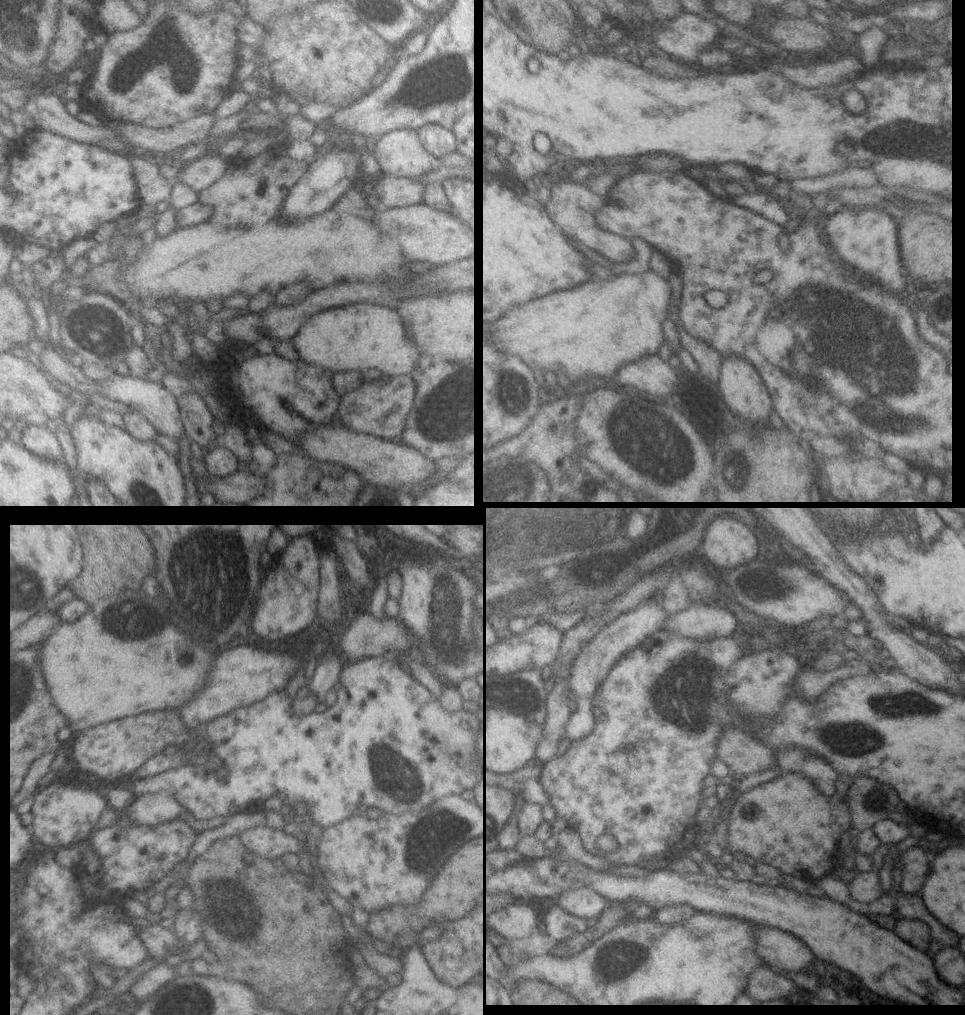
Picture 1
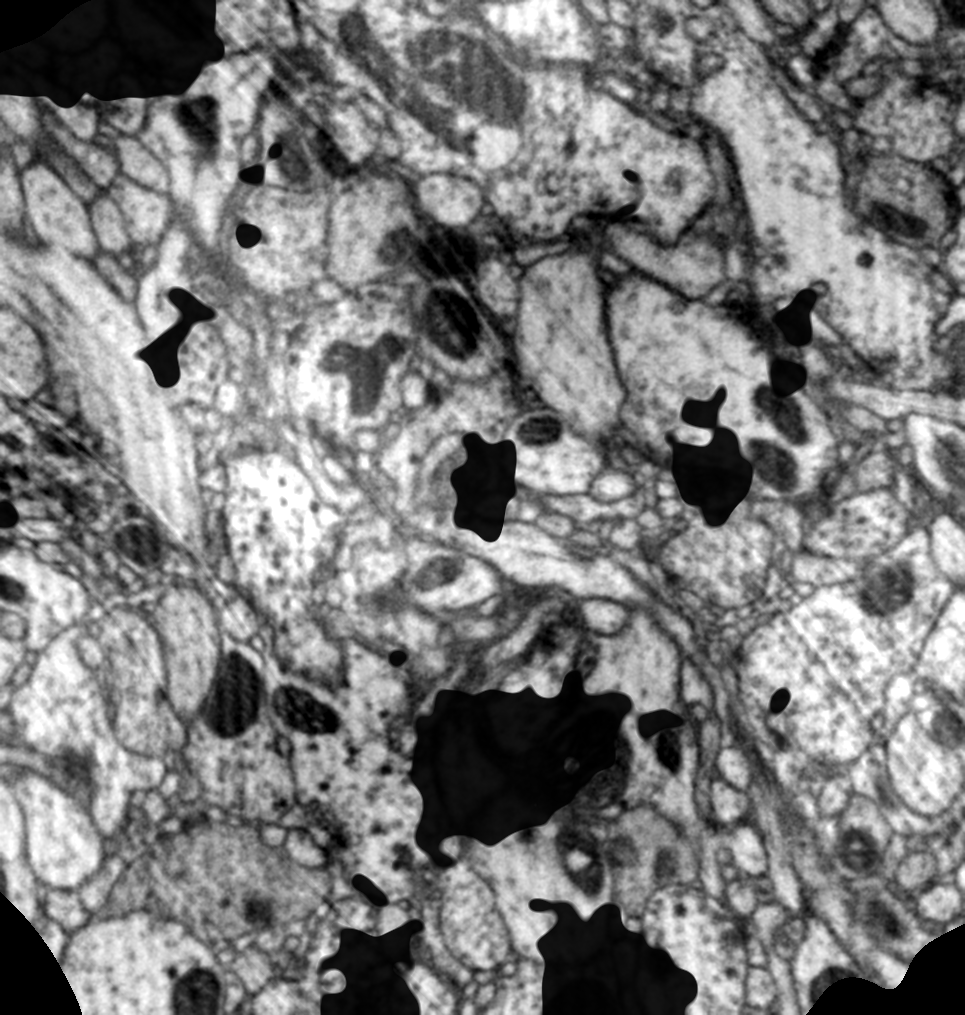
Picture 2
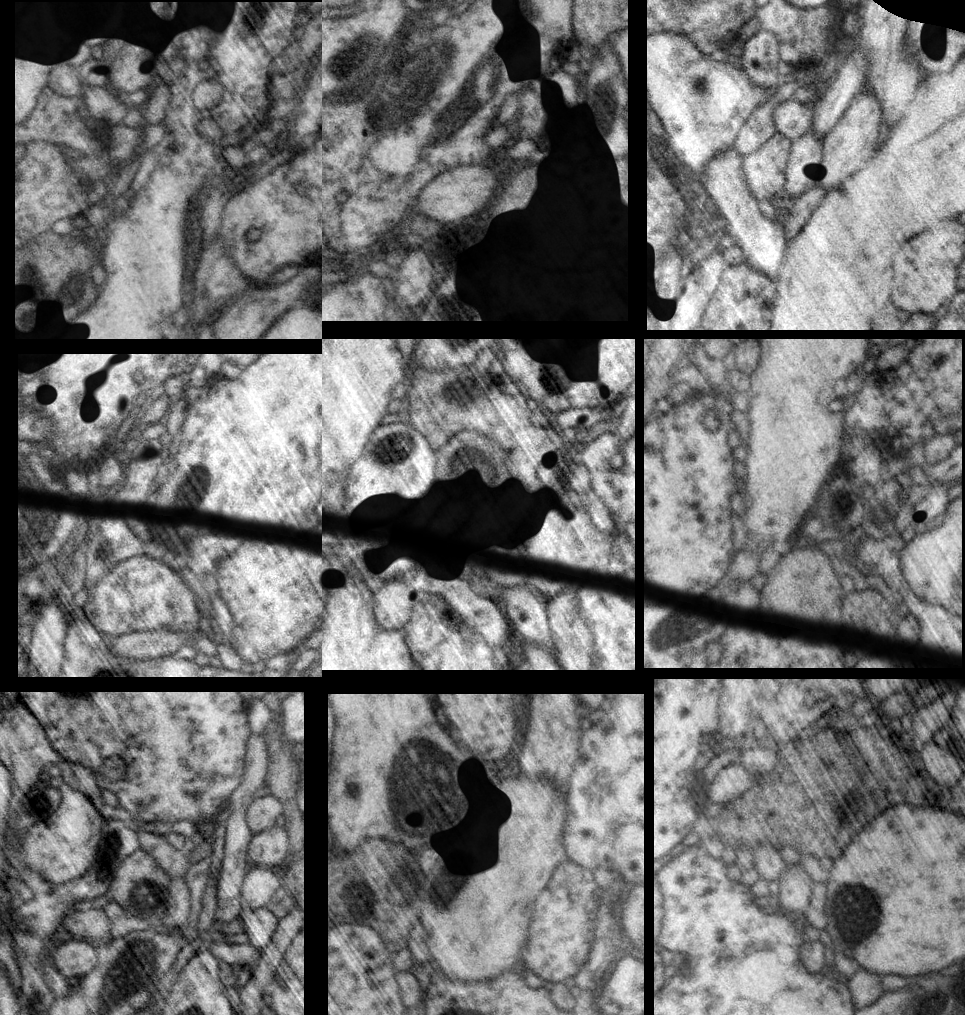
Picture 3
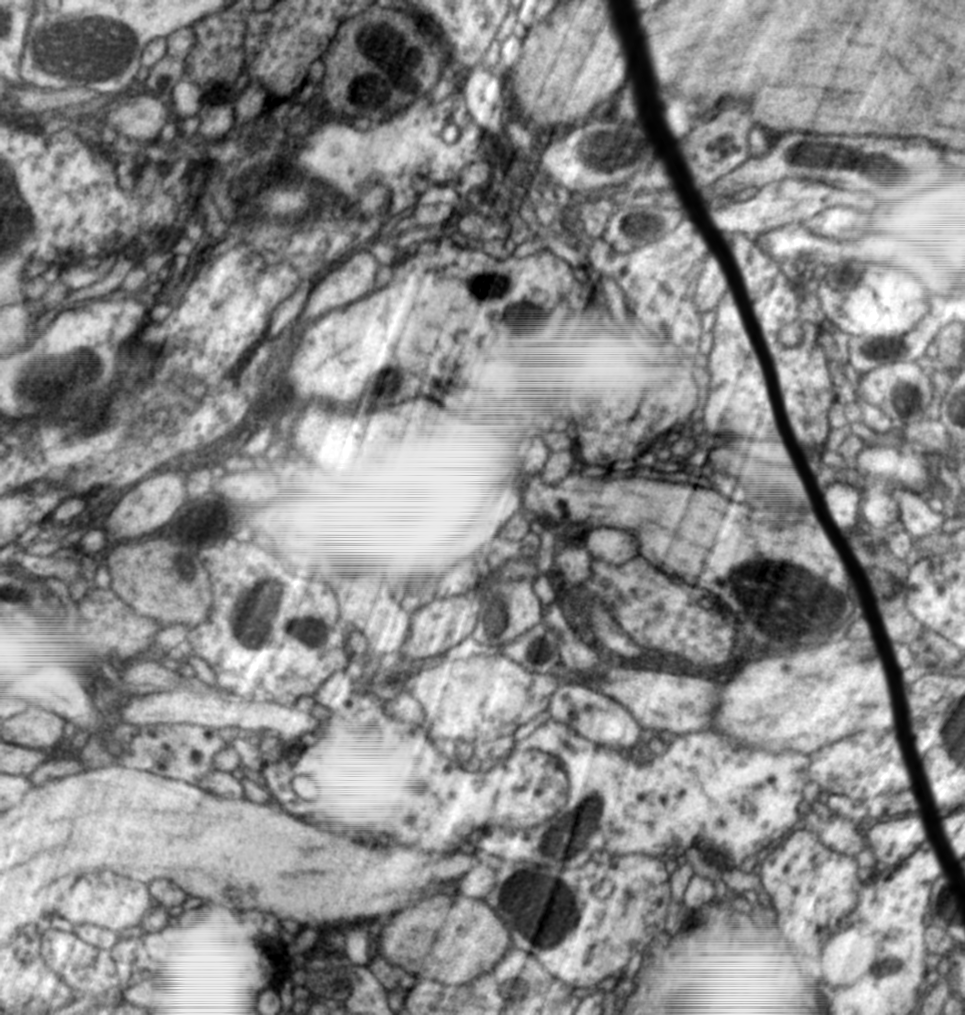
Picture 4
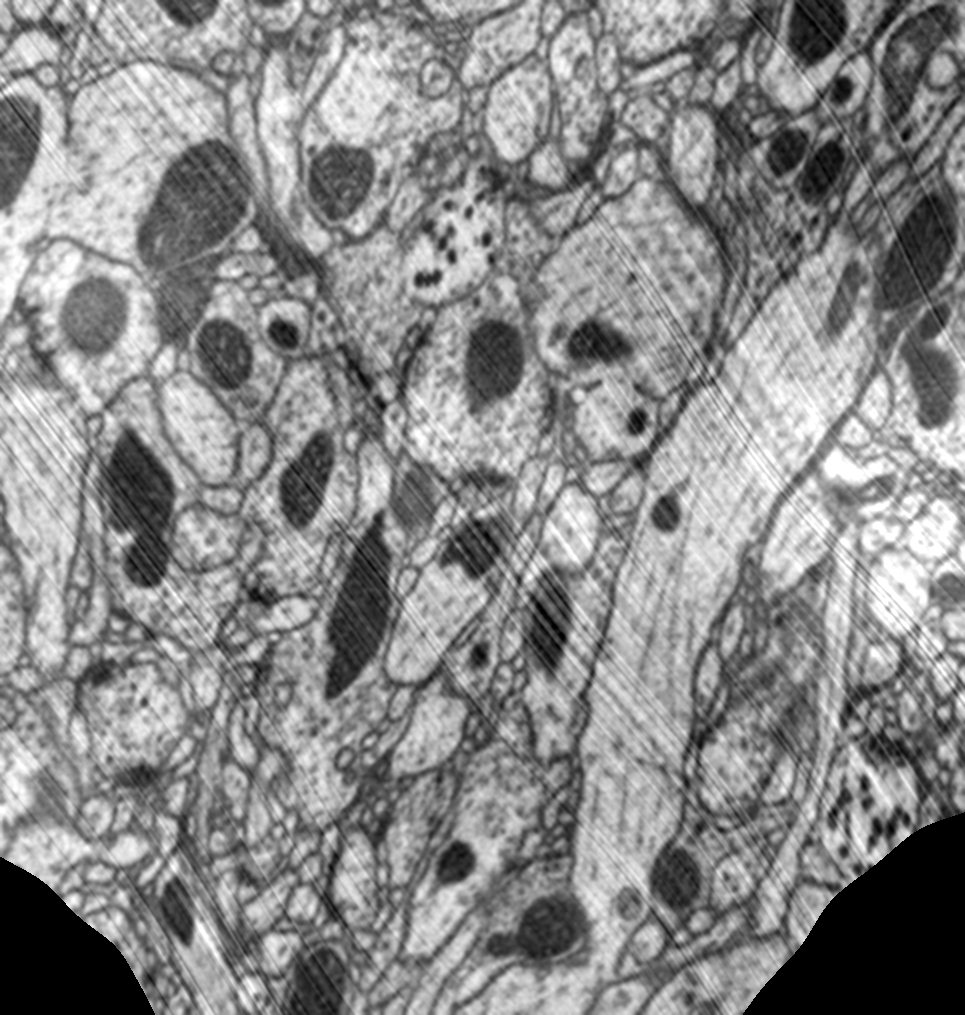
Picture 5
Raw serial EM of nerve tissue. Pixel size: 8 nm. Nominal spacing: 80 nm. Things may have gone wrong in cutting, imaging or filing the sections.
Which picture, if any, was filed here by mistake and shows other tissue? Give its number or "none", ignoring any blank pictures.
5

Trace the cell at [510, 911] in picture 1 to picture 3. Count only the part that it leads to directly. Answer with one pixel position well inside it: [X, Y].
[260, 883]

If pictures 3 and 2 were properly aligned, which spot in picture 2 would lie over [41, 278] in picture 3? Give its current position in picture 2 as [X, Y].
[905, 189]

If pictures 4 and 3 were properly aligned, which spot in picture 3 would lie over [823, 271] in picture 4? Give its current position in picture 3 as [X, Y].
[44, 781]

